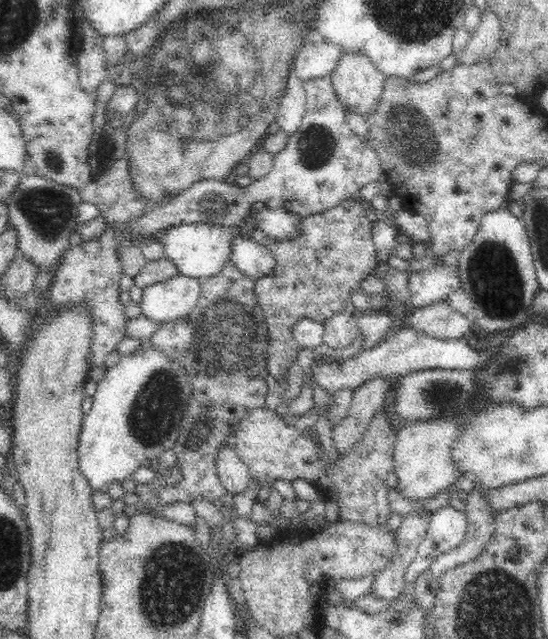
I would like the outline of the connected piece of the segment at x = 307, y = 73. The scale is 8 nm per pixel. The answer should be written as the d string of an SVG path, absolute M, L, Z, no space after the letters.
M316 39L299 51L292 73L303 82L330 76L342 55L341 46Z

